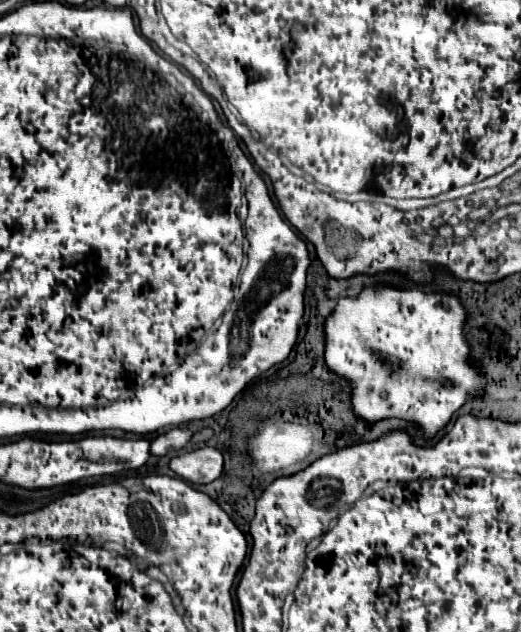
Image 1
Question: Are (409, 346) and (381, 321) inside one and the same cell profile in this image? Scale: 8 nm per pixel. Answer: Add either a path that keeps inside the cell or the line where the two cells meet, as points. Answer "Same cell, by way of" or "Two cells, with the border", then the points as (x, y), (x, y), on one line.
Same cell, by way of (387, 327)

